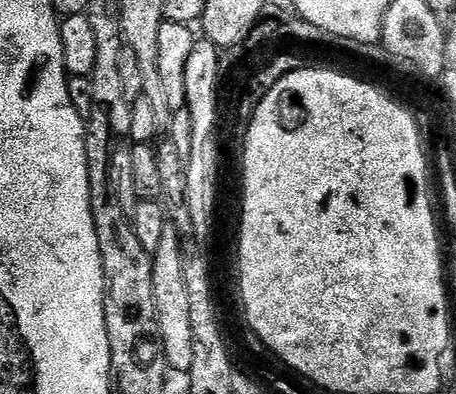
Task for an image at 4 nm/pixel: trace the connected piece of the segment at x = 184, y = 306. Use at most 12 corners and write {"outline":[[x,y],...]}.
{"outline":[[168,224],[152,255],[164,361],[194,360],[181,235]]}

